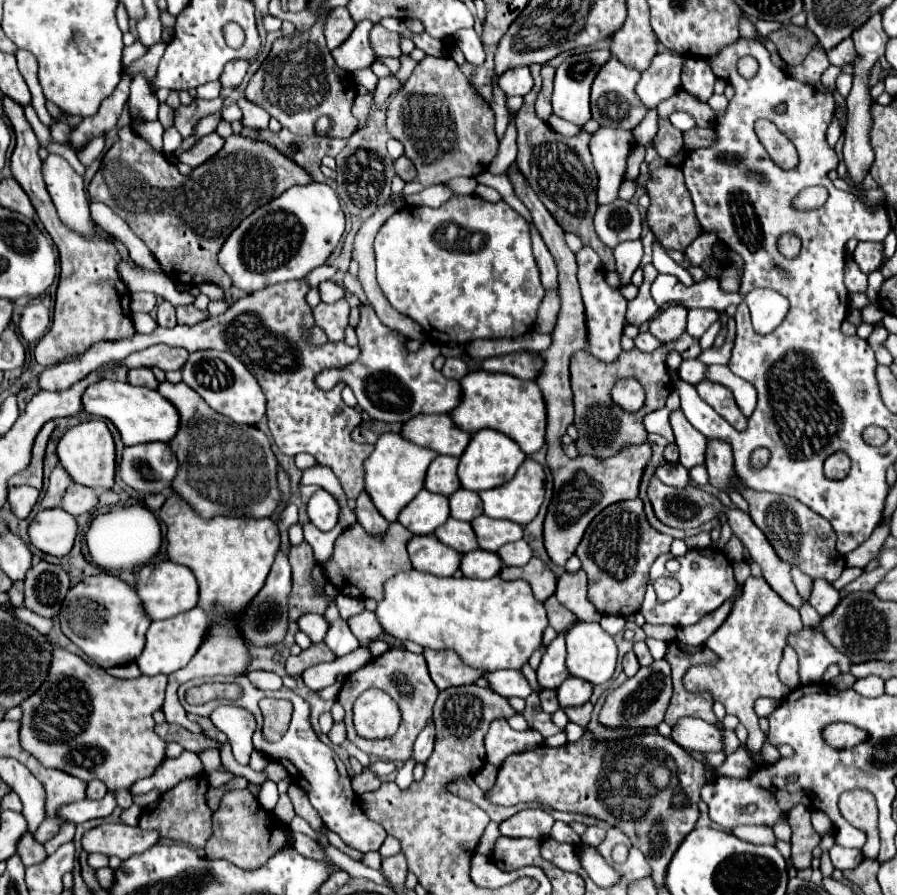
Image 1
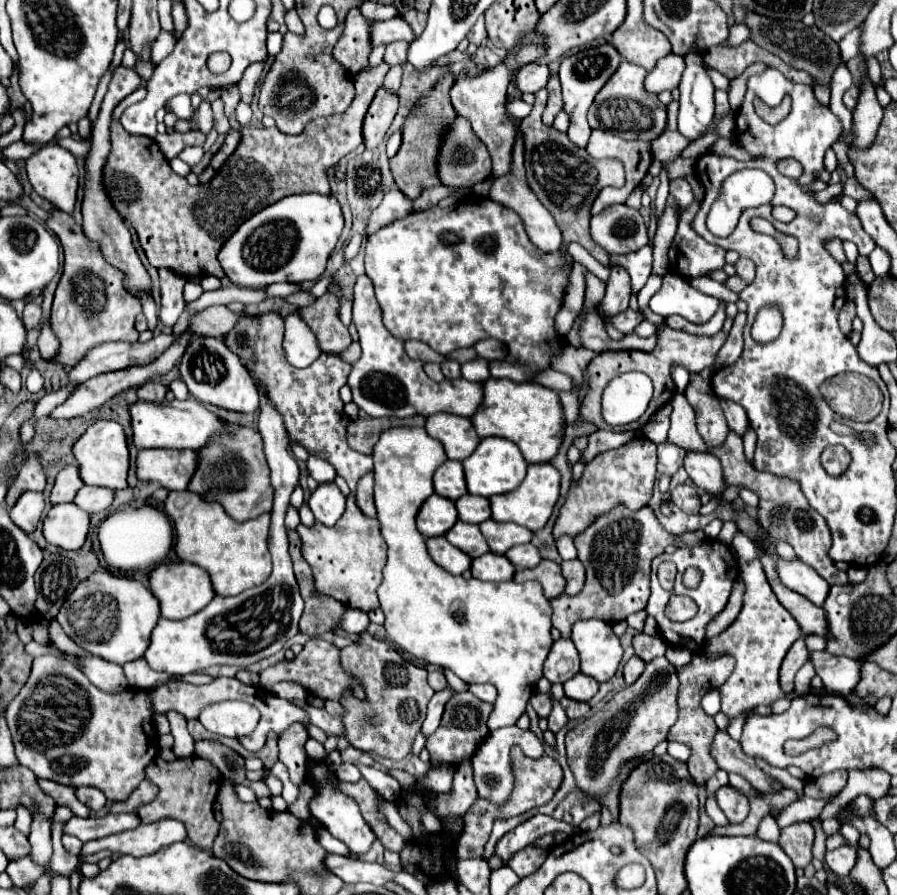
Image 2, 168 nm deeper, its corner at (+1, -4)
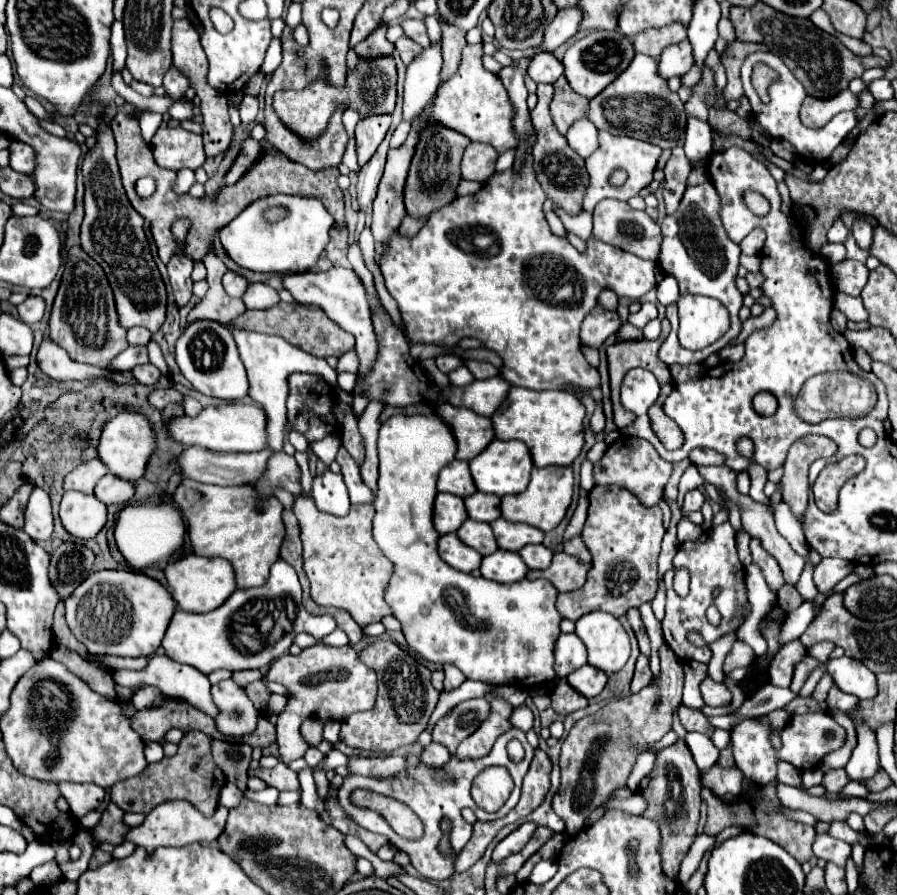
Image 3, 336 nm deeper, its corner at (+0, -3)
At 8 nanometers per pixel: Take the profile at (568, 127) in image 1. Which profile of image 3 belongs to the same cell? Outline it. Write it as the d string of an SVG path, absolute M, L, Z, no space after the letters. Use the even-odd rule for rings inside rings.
M636 54L628 70L624 70L624 74L616 78L616 82L606 86L598 96L592 98L588 118L598 130L652 142L660 148L674 148L678 144L684 146L688 114L678 94L672 92L668 88L666 78L658 74L658 60L644 54Z

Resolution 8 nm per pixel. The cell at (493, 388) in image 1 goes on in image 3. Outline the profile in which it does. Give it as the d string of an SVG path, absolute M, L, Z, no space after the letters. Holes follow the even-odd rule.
M512 388L500 410L492 416L496 438L522 440L536 466L570 466L584 446L586 408L580 398L570 392L536 392L528 388Z

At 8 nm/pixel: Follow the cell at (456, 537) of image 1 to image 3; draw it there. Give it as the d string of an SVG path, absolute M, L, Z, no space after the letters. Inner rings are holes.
M466 520L460 528L458 528L458 538L468 544L470 548L474 548L476 552L480 552L482 556L488 556L492 552L498 550L498 544L496 544L496 536L490 528L490 524L486 522L478 522L478 520Z

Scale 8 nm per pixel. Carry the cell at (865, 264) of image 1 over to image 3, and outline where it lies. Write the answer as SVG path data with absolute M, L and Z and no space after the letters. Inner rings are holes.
M844 260L832 266L832 282L836 290L848 296L860 296L862 288L866 286L868 274L868 268L854 260Z

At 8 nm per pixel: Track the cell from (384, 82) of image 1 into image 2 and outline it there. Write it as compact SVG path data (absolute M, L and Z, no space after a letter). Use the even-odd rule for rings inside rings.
M381 87L377 91L377 95L367 111L367 119L363 123L363 137L365 137L365 145L369 149L377 147L383 141L395 113L397 113L397 105L399 105L399 99L393 91L387 91L385 87Z

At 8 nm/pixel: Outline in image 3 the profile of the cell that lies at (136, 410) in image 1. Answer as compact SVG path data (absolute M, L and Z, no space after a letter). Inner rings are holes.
M226 402L204 408L196 418L182 416L166 424L170 436L184 446L204 446L220 452L258 452L268 448L268 418L260 406L252 402Z

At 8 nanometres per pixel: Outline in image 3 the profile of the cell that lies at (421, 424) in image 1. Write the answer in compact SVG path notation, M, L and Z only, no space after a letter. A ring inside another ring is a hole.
M442 404L436 412L450 424L456 436L458 460L472 460L494 440L494 426L488 416L480 416L468 408L454 408L452 404Z

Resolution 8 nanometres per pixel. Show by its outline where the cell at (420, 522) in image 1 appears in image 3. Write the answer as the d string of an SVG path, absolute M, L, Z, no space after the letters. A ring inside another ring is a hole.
M438 494L434 504L434 526L440 534L456 532L468 518L464 502L454 494Z

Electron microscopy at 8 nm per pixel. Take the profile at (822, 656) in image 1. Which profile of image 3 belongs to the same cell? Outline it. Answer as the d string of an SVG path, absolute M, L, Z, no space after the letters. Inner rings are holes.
M842 656L836 660L828 660L828 674L834 678L840 690L858 696L860 700L874 698L878 694L876 674L854 658Z

